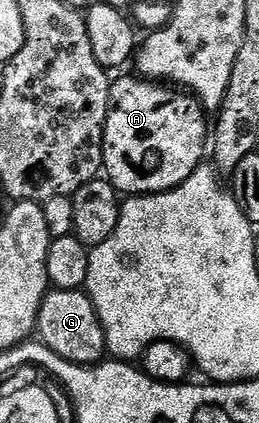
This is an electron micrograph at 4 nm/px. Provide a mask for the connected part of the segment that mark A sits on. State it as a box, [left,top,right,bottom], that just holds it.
[103,76,210,196]

